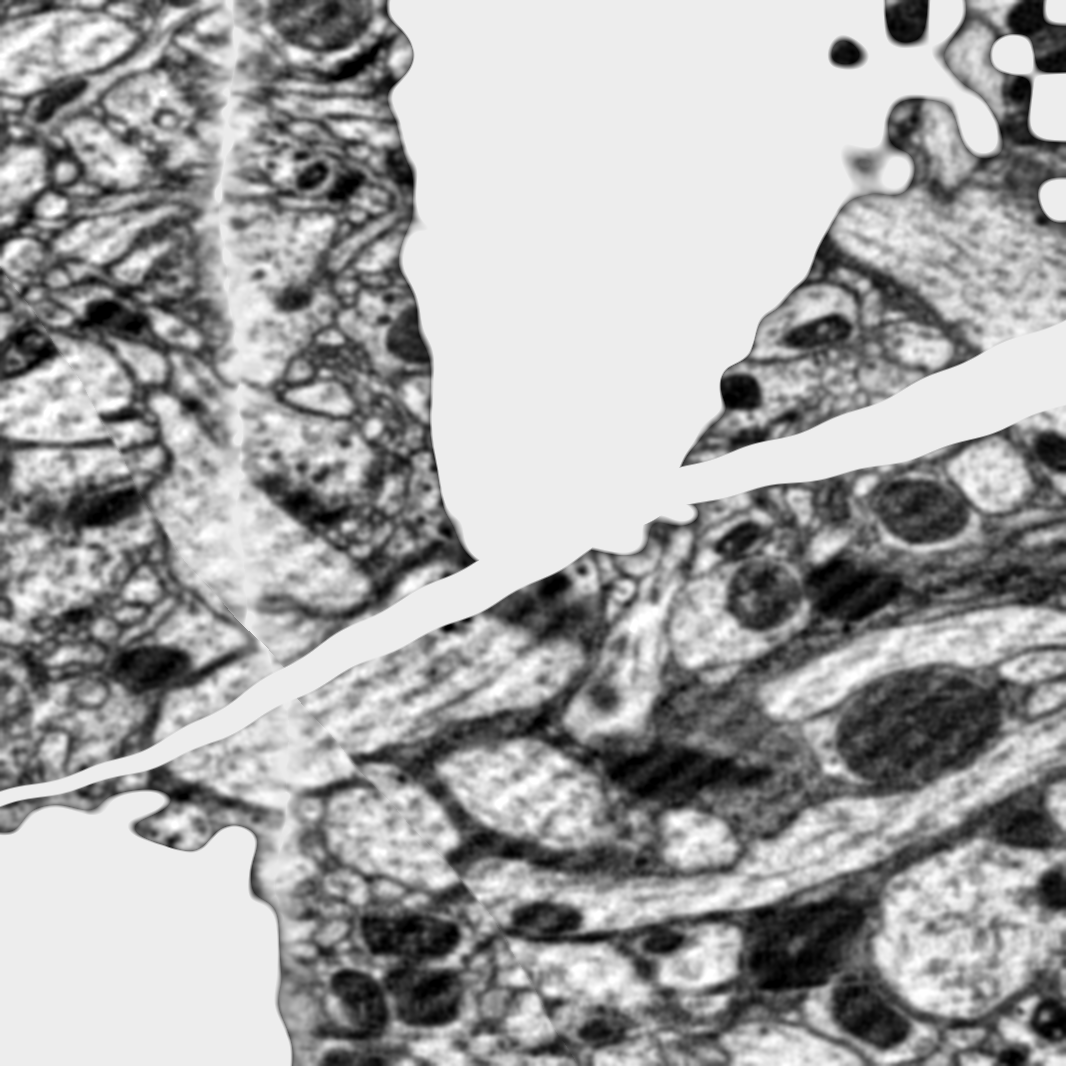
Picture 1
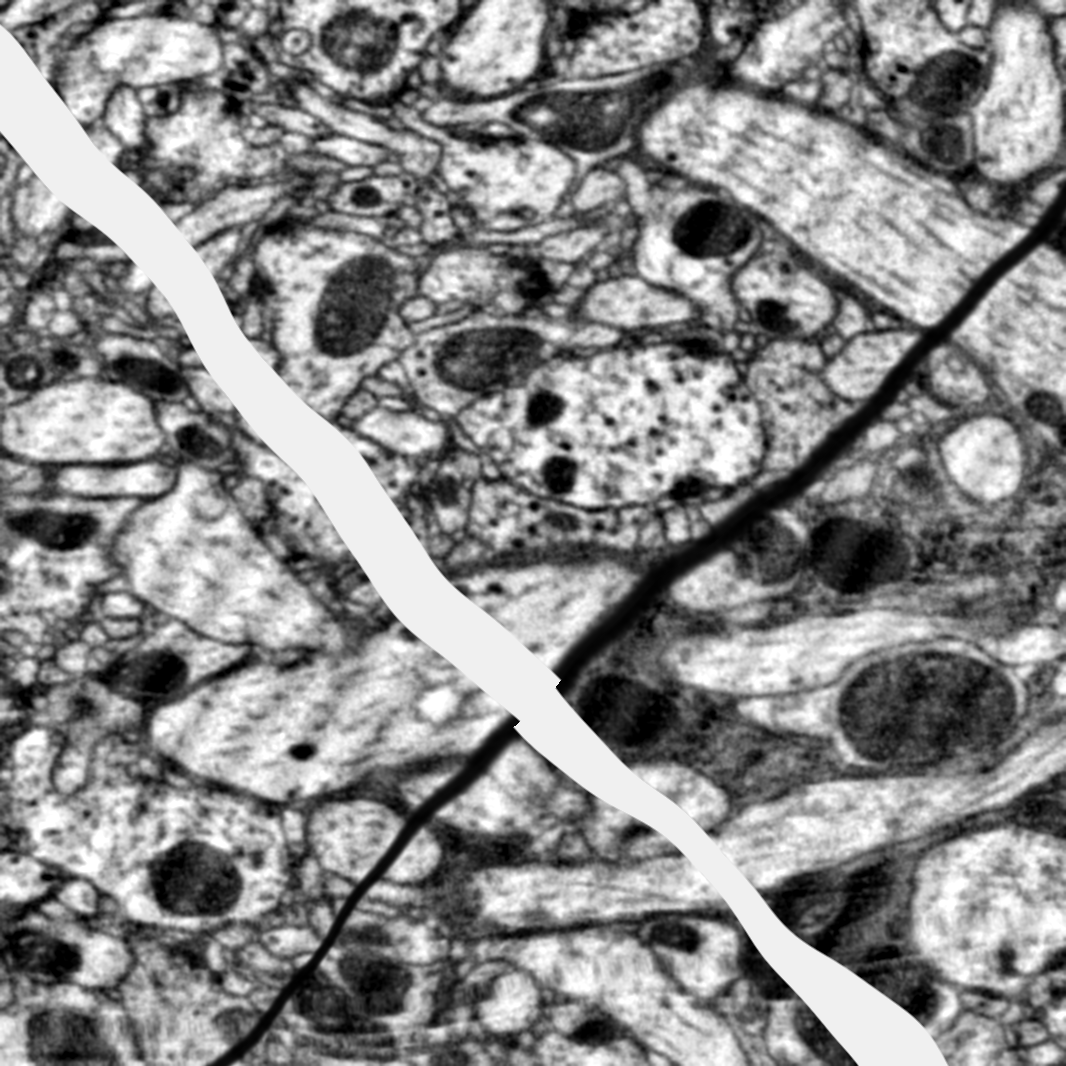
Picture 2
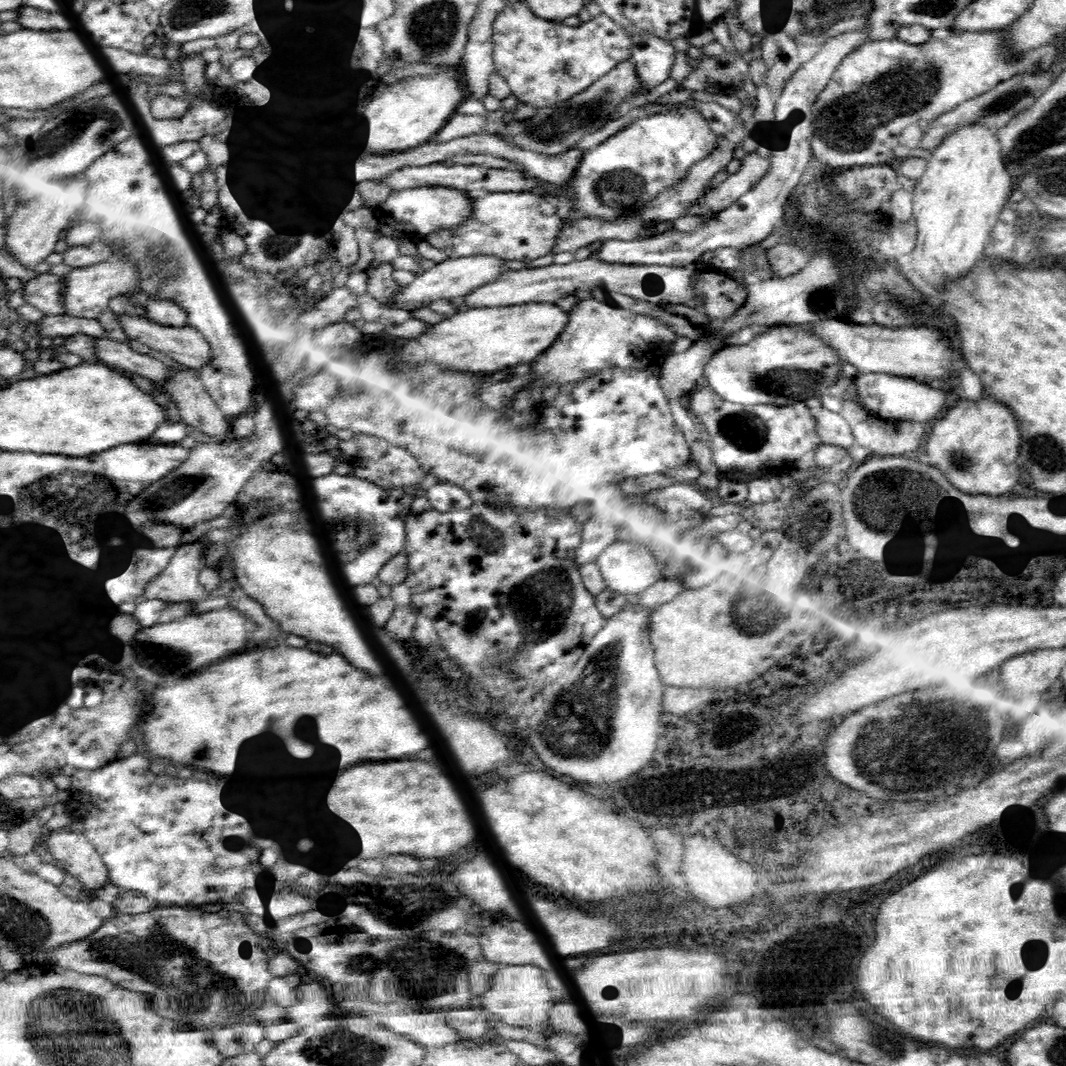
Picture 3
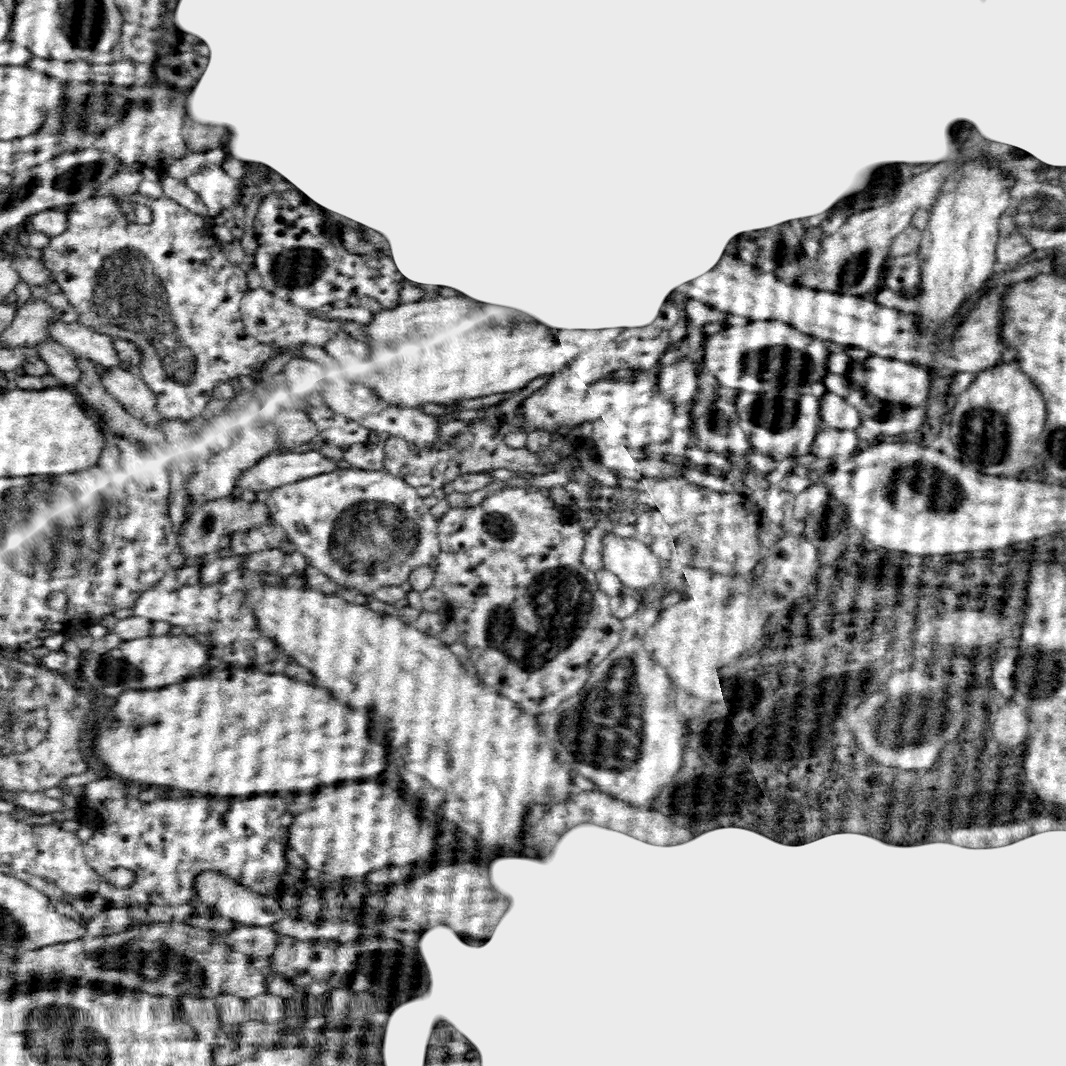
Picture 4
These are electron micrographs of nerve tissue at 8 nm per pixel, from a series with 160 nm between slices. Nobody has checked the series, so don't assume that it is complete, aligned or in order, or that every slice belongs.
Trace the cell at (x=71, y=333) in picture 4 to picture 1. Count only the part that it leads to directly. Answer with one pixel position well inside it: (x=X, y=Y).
(x=166, y=325)

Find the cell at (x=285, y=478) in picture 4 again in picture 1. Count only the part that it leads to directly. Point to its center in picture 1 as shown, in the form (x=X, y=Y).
(x=330, y=398)

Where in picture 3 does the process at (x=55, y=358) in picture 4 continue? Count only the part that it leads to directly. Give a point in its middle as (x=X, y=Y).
(x=107, y=352)

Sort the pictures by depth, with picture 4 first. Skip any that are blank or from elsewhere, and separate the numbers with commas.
4, 3, 1, 2

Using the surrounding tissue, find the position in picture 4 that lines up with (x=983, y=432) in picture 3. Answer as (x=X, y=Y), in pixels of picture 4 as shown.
(x=999, y=416)

